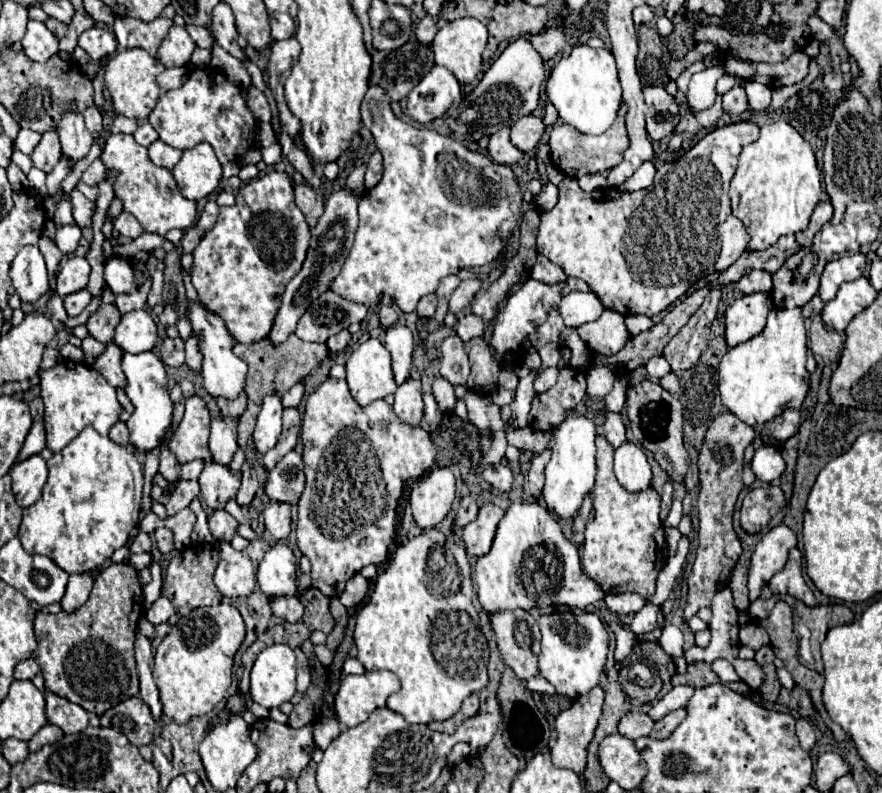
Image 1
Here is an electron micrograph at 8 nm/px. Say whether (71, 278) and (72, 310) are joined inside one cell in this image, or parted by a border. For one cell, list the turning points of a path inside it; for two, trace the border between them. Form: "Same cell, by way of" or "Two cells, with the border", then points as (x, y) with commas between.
Two cells, with the border (64, 299), (69, 294), (73, 294), (73, 292), (79, 292), (79, 290), (84, 290), (87, 287)

